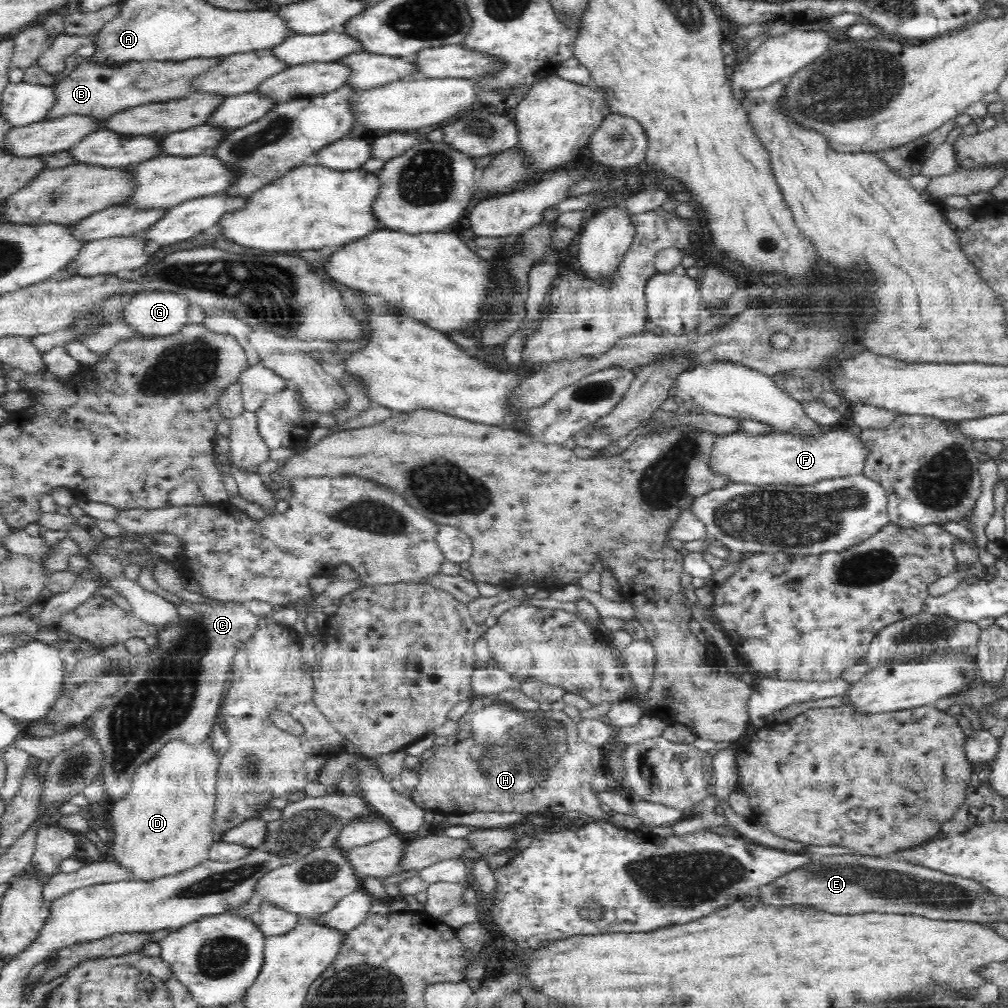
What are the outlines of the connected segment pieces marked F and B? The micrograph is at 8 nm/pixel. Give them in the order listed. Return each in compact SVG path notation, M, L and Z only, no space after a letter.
M838 427L825 432L818 440L797 440L791 436L773 433L748 436L736 431L726 434L726 436L716 437L712 443L711 451L707 472L711 472L713 476L719 476L731 484L750 484L752 486L774 484L804 486L818 482L823 478L862 473L866 456L868 456L868 450L863 449L860 439Z
M219 58L208 60L190 60L183 62L142 62L142 64L130 64L124 68L95 68L91 64L78 65L68 76L57 81L54 86L54 100L43 114L41 120L60 120L66 116L82 116L91 118L93 124L104 122L111 114L129 109L133 106L148 103L168 102L190 96L189 82L194 75L210 68Z

